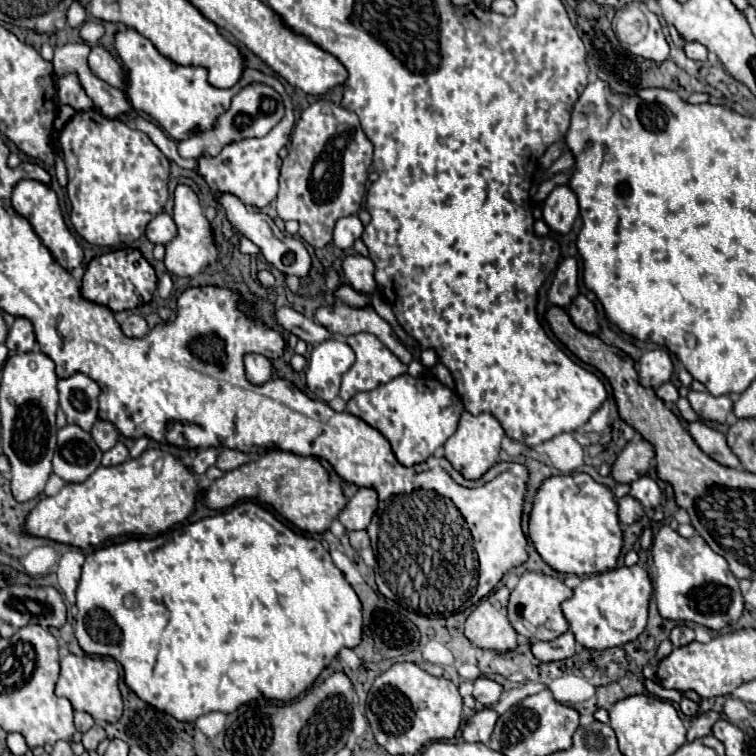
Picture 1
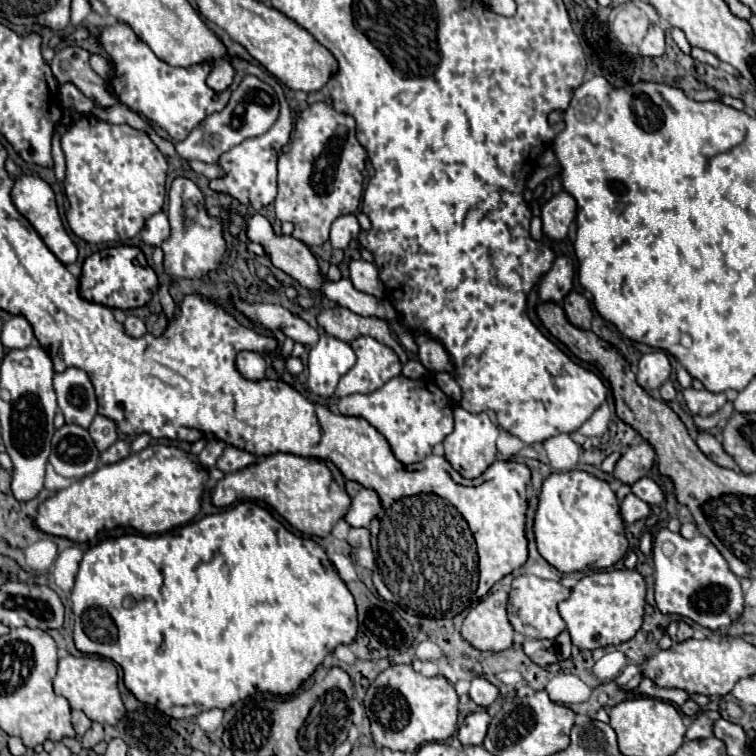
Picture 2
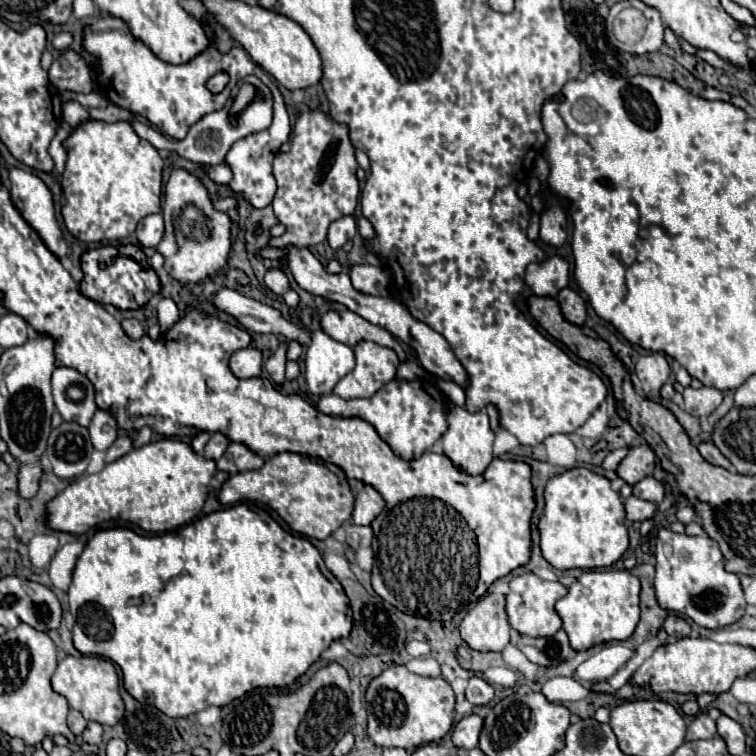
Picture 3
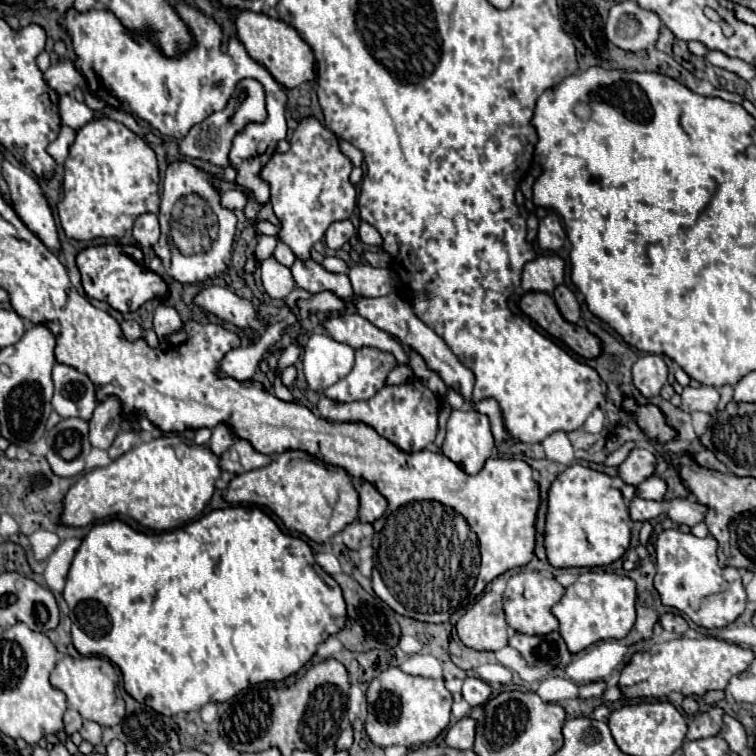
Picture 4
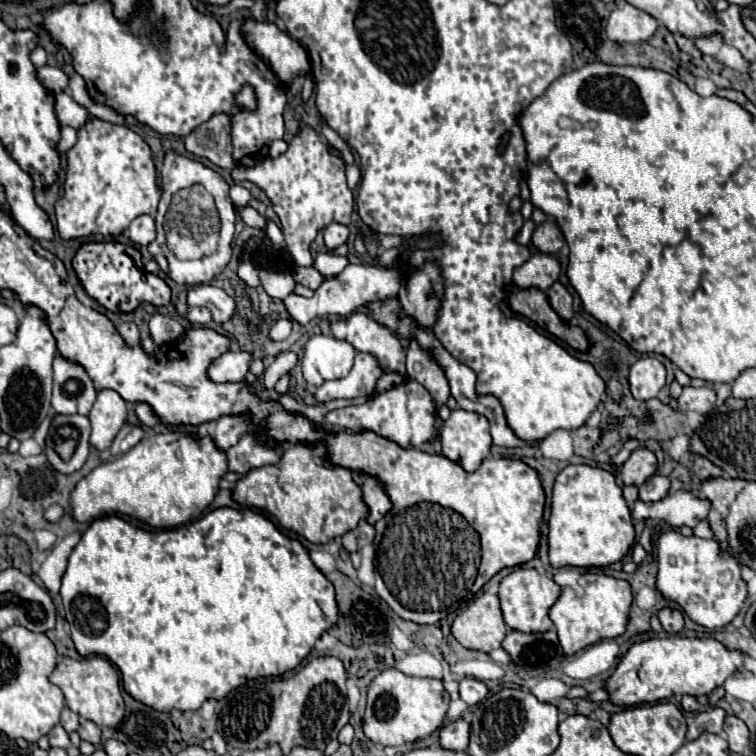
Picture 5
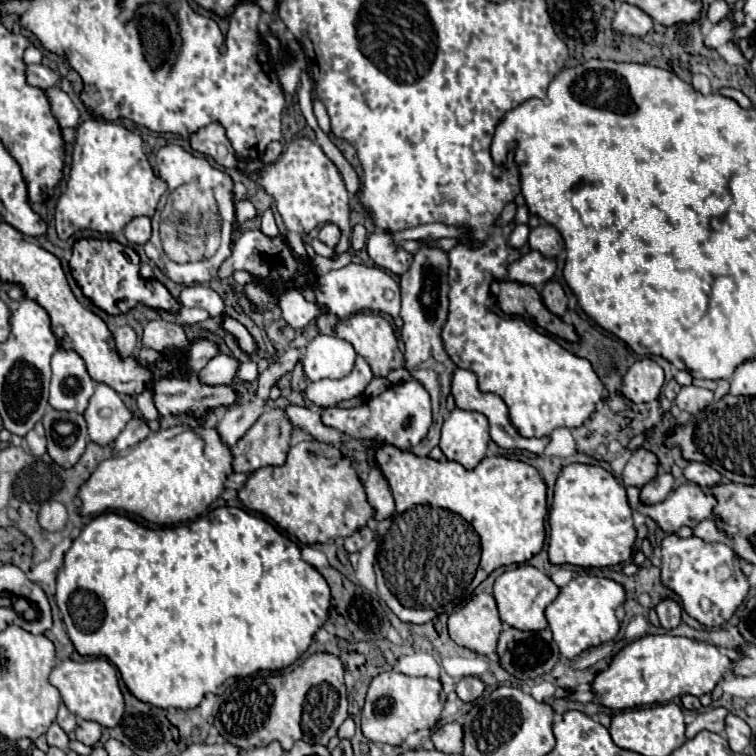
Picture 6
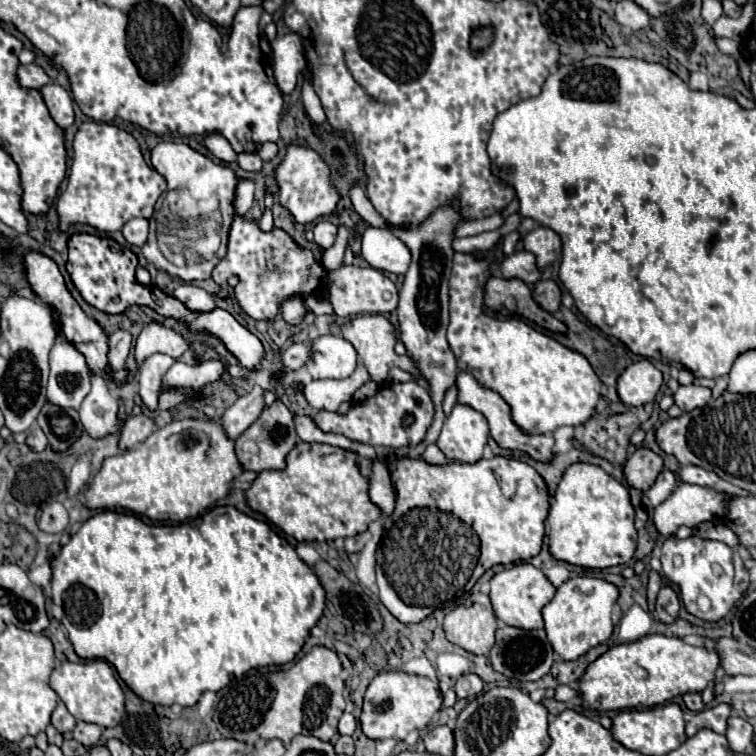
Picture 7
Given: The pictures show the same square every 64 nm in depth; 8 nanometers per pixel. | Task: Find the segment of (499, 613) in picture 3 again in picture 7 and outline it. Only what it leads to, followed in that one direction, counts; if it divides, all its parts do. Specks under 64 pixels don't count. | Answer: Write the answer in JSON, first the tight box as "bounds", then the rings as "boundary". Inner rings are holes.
{"bounds":[444,594,496,656],"boundary":[[[470,594],[444,618],[446,638],[472,654],[488,656],[496,642],[496,616],[488,594]]]}

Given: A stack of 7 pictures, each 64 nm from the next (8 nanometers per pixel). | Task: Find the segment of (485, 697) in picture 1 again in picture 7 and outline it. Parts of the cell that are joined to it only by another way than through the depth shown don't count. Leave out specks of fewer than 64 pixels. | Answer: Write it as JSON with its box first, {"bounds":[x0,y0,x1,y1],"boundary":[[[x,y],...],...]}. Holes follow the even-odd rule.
{"bounds":[454,674,484,698],"boundary":[[[476,674],[460,676],[456,686],[454,686],[458,698],[474,698],[474,696],[482,694],[482,688],[484,688],[484,682]]]}

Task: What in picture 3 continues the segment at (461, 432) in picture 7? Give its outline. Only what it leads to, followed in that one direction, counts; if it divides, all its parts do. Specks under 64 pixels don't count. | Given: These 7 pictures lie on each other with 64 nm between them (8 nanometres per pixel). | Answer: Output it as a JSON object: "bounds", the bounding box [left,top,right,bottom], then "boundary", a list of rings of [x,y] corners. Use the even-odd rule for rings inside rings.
{"bounds":[442,406,494,476],"boundary":[[[458,406],[452,408],[448,414],[448,432],[442,436],[442,444],[444,444],[444,454],[452,460],[452,464],[456,464],[456,468],[468,472],[470,476],[478,476],[480,472],[484,472],[484,468],[494,458],[492,452],[494,430],[488,424],[486,410],[470,414],[466,408],[458,408]]]}

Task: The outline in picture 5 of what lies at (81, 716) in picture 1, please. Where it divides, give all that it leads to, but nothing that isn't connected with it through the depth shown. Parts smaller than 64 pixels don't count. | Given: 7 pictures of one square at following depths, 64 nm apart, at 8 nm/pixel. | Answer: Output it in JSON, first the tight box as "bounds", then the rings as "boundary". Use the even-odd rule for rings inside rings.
{"bounds":[60,708,80,732],"boundary":[[[64,708],[62,710],[62,718],[60,718],[60,724],[64,726],[64,730],[66,732],[74,732],[74,730],[78,730],[78,726],[80,726],[80,722],[78,722],[80,718],[76,716],[76,712],[72,712],[70,708]]]}

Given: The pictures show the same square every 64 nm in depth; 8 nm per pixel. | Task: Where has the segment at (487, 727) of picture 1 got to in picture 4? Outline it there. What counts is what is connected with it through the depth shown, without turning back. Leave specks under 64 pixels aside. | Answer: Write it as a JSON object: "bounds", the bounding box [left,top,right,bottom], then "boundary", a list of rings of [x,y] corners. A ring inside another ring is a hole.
{"bounds":[446,716,476,750],"boundary":[[[464,716],[446,730],[446,744],[458,750],[472,750],[474,736],[476,736],[476,720]]]}

